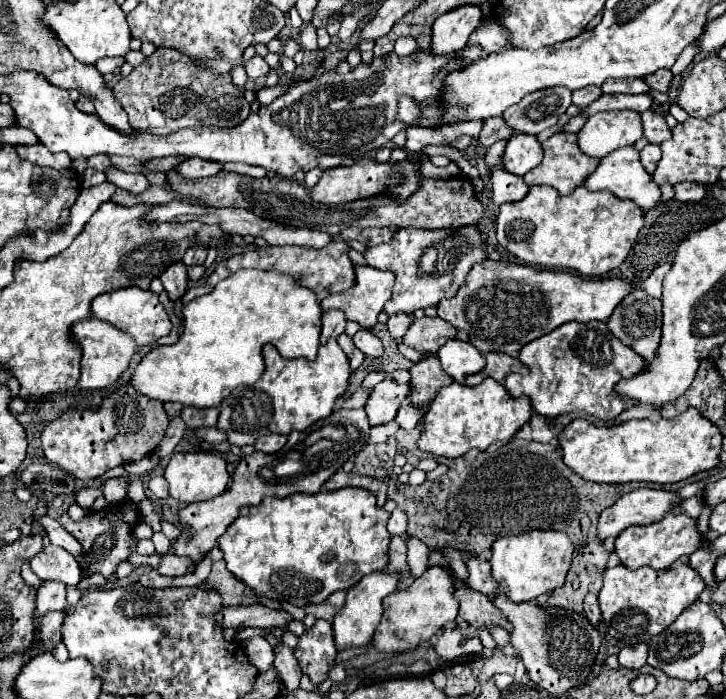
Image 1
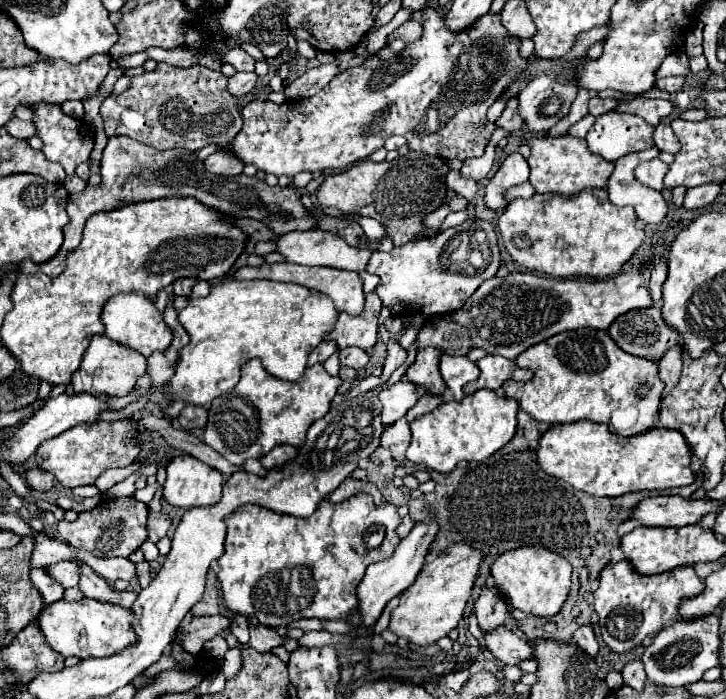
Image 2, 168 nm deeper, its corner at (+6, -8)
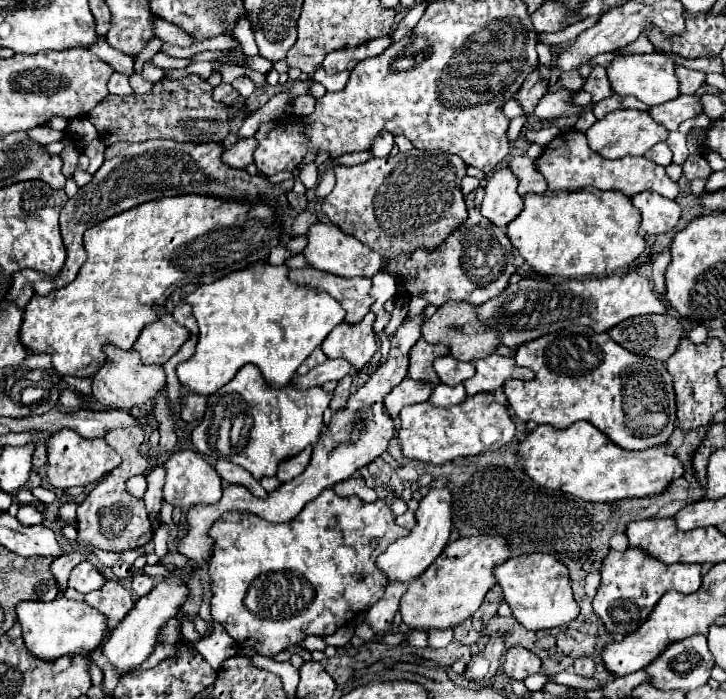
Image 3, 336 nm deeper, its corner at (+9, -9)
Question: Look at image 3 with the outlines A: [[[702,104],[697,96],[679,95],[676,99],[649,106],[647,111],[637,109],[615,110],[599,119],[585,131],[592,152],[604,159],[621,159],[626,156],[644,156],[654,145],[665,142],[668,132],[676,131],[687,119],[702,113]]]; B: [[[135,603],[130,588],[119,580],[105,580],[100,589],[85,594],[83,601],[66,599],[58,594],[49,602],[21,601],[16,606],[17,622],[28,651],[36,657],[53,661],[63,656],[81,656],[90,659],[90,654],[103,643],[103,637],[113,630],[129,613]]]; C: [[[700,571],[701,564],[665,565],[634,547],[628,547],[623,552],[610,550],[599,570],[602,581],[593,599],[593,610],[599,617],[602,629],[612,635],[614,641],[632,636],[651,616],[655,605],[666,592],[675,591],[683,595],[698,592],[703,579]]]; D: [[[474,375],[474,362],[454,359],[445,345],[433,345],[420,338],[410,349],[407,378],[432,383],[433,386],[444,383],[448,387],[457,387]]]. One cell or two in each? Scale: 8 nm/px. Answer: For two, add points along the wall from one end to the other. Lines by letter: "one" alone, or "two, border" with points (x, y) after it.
A: two, border (647, 111), (657, 123), (661, 124), (668, 131)
B: two, border (83, 600), (96, 608), (107, 619), (107, 626), (110, 630)
C: one
D: two, border (448, 354), (437, 357), (432, 364), (441, 382)

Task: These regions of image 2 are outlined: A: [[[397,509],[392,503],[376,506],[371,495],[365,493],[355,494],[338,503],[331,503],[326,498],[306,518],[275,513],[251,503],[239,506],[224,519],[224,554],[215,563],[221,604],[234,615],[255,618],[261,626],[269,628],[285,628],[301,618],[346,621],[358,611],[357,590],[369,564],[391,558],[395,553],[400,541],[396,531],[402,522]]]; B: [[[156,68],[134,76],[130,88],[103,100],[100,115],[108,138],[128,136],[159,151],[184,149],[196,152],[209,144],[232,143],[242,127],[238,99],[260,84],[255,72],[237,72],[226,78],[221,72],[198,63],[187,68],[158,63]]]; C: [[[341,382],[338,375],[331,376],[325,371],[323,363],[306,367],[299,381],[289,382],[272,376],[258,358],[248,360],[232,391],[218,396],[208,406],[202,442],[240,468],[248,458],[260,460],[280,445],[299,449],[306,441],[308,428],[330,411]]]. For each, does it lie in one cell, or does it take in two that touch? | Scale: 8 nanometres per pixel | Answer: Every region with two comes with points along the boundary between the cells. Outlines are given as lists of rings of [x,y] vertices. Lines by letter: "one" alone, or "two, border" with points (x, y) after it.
A: one
B: two, border (228, 78), (226, 89), (238, 98)
C: one

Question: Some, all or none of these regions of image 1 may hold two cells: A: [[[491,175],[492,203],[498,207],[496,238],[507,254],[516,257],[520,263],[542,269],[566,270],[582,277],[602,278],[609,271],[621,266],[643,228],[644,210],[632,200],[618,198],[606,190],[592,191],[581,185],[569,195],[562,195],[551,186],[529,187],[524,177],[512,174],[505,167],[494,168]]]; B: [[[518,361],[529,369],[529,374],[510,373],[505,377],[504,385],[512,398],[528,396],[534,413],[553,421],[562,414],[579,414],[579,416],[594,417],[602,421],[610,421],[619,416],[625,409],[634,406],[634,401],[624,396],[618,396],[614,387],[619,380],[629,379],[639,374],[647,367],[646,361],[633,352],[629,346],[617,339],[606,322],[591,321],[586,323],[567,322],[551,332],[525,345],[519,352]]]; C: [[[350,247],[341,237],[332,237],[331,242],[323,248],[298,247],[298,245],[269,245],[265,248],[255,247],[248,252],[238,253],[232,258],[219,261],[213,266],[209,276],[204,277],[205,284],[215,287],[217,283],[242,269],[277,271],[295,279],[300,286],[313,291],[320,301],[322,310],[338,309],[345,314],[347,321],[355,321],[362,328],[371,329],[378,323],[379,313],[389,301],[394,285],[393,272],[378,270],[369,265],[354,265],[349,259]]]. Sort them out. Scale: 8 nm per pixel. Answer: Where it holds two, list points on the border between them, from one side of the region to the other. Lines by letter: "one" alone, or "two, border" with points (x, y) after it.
A: two, border (530, 187), (526, 194), (517, 201), (508, 201), (498, 207)
B: one
C: two, border (354, 265), (352, 286), (337, 293), (327, 295), (320, 301)

